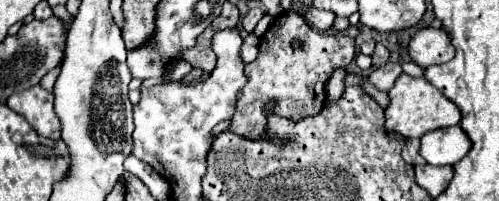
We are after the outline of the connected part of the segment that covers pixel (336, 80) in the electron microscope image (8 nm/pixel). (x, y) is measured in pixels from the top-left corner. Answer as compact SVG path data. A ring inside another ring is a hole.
M336 68L328 80L326 86L326 98L328 100L338 100L344 94L344 78L346 78L346 68Z

